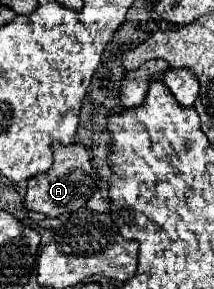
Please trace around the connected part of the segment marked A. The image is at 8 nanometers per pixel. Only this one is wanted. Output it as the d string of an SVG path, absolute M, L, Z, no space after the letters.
M52 145L54 151L54 163L46 173L38 173L28 181L28 193L24 199L24 205L32 211L40 211L46 217L58 217L62 213L70 213L80 209L98 189L98 171L90 163L90 155L84 145Z

